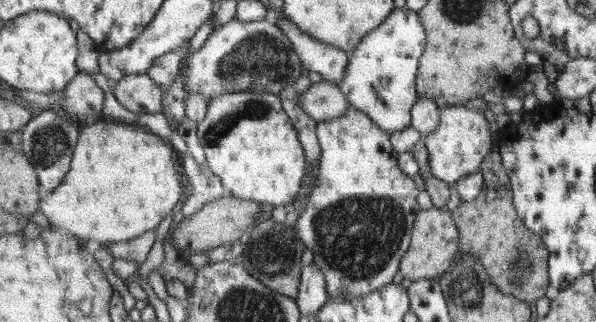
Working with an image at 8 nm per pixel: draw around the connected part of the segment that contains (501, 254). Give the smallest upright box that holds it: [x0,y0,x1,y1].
[452,150,551,306]

